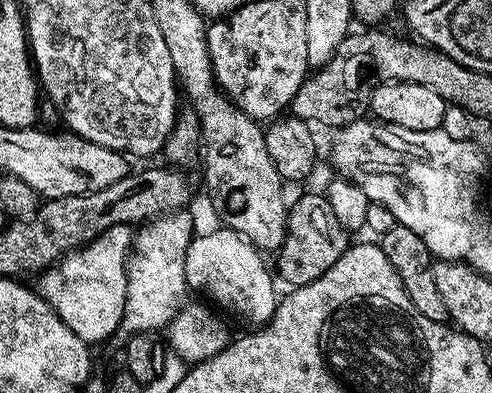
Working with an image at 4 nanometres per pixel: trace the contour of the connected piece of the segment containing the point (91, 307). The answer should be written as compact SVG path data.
M129 225L111 226L100 232L87 244L76 248L60 258L50 268L44 269L38 274L39 285L37 292L40 297L45 298L49 307L83 341L94 343L103 341L115 333L115 328L123 321L123 312L129 309L127 303L127 256L133 248L133 229Z

